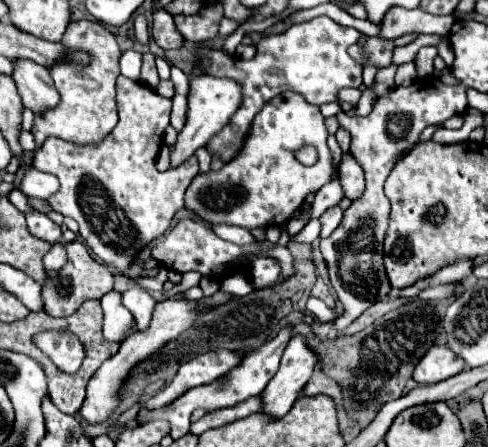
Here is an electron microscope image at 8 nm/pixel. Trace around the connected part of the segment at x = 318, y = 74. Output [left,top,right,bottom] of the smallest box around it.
[206,16,362,162]

